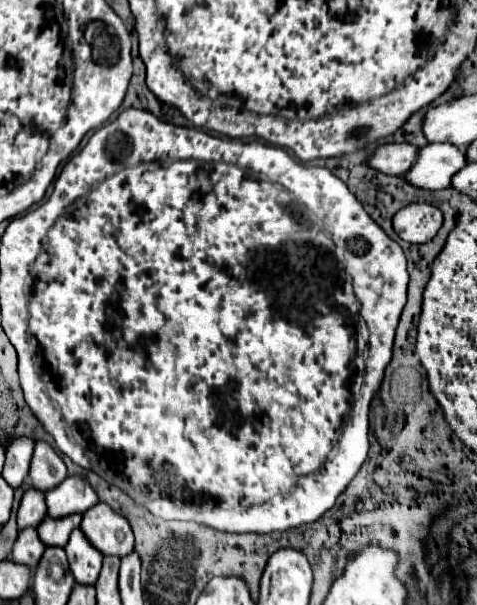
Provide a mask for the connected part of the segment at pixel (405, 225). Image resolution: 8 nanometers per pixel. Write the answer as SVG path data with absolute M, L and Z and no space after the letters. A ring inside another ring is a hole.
M425 202L407 204L393 216L395 232L399 234L401 240L411 244L429 242L441 228L441 224L443 224L441 210Z

